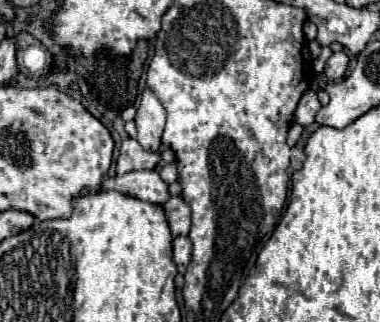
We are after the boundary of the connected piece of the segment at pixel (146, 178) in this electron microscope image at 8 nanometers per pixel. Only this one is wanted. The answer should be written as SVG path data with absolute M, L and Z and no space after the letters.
M155 169L151 171L131 171L121 177L105 179L101 183L101 191L119 191L129 197L137 197L147 203L163 205L169 199L167 183L161 181L159 173Z

